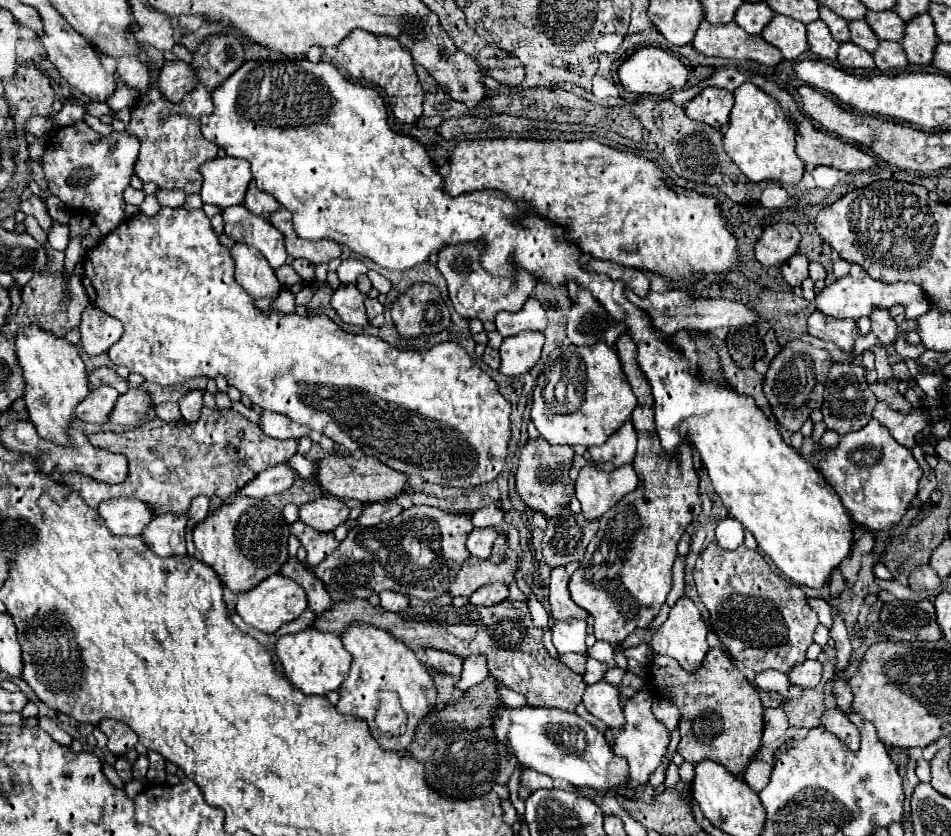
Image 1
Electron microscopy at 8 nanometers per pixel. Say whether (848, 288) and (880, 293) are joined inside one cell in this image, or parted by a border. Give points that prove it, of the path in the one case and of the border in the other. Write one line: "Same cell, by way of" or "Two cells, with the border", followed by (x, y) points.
Same cell, by way of (864, 290)

